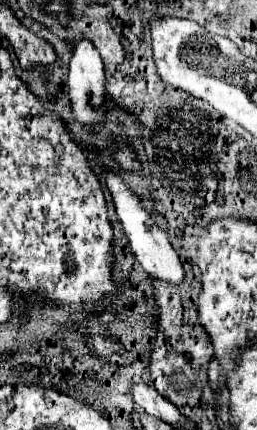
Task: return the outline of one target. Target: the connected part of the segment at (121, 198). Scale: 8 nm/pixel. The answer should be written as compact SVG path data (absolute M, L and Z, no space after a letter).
M105 172L107 174L107 186L111 190L111 196L113 196L113 202L115 202L115 208L117 208L117 216L127 232L127 238L129 238L129 246L135 254L135 258L141 262L141 266L153 276L153 278L159 278L161 282L167 282L171 286L179 286L183 284L183 276L185 276L185 270L183 270L183 264L181 264L181 258L179 254L175 252L175 248L171 246L169 242L169 236L167 232L163 232L151 218L151 214L145 210L145 206L139 202L139 198L129 190L129 186L123 182L121 176L113 174L113 172Z

